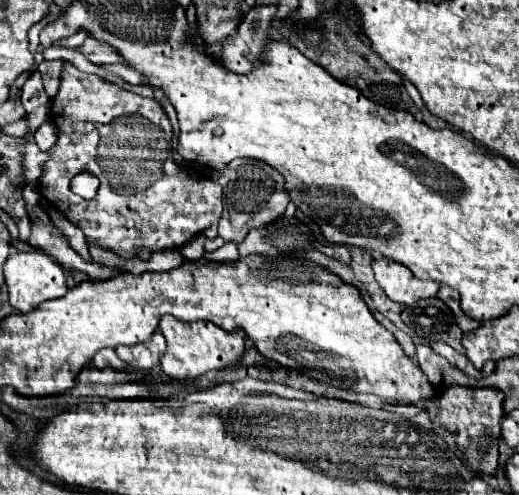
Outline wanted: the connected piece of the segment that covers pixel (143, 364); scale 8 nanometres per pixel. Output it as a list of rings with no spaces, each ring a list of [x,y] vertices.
[[[155,331],[153,337],[145,343],[137,343],[131,347],[119,345],[115,349],[117,357],[135,369],[153,369],[155,365],[159,365],[163,351],[165,351],[165,339],[161,337],[161,331]]]

